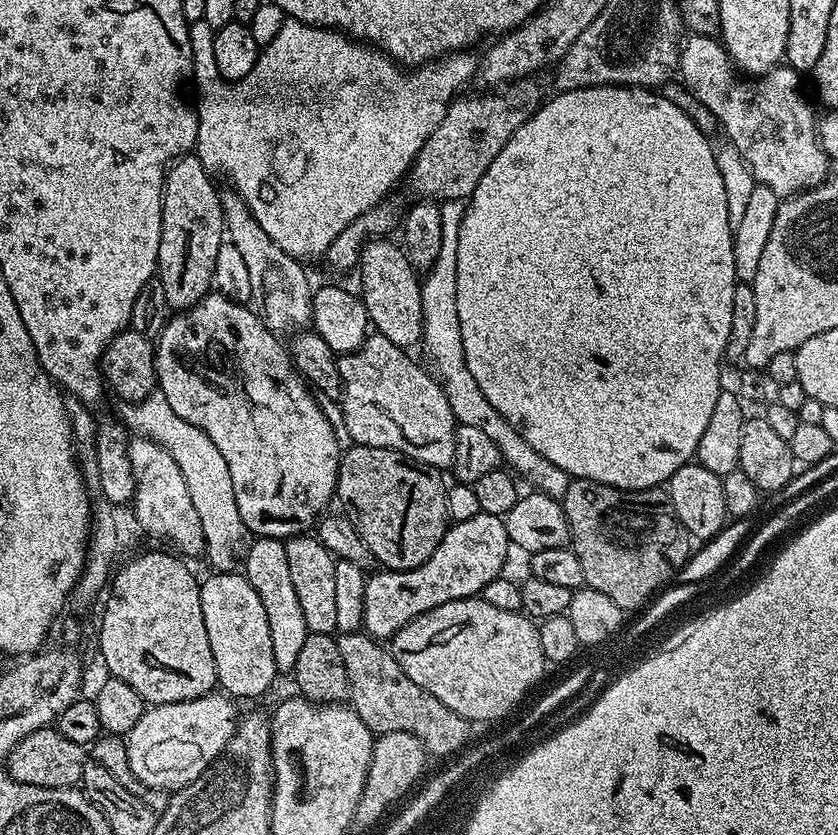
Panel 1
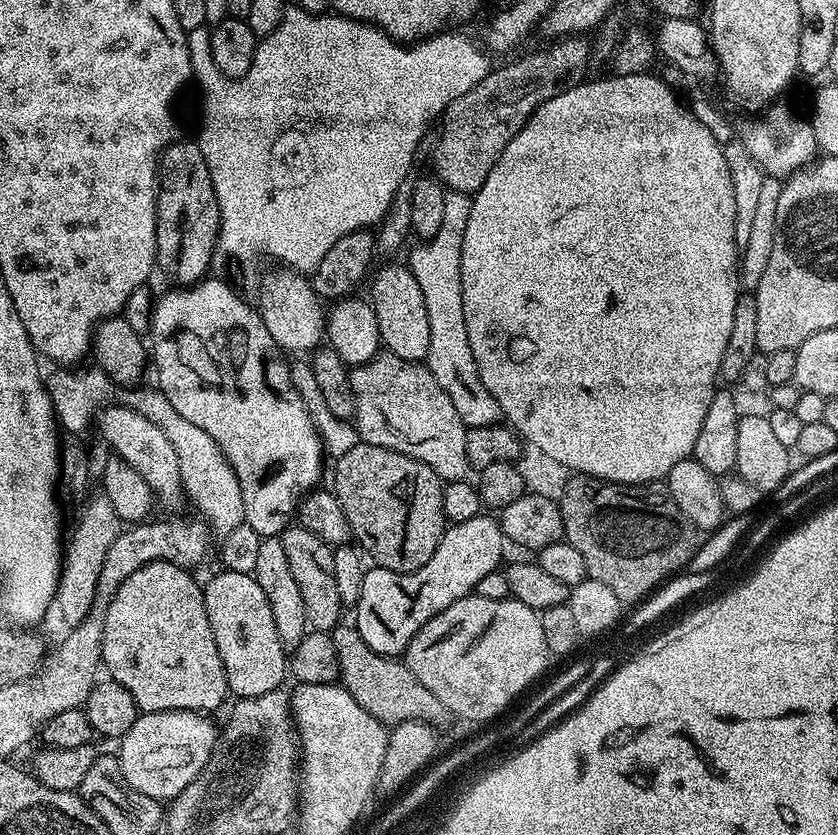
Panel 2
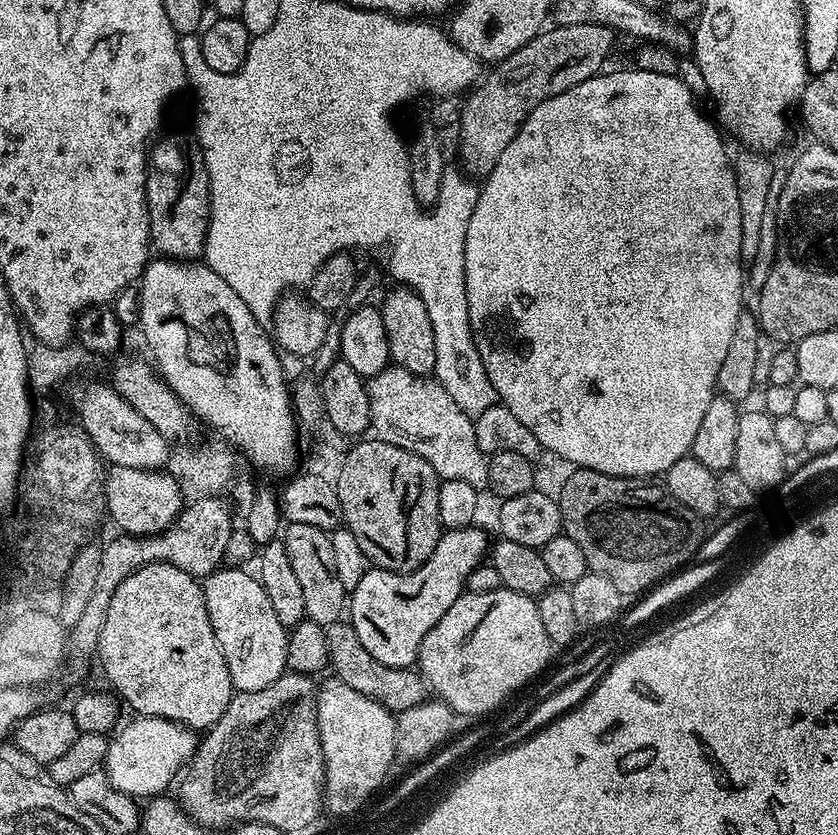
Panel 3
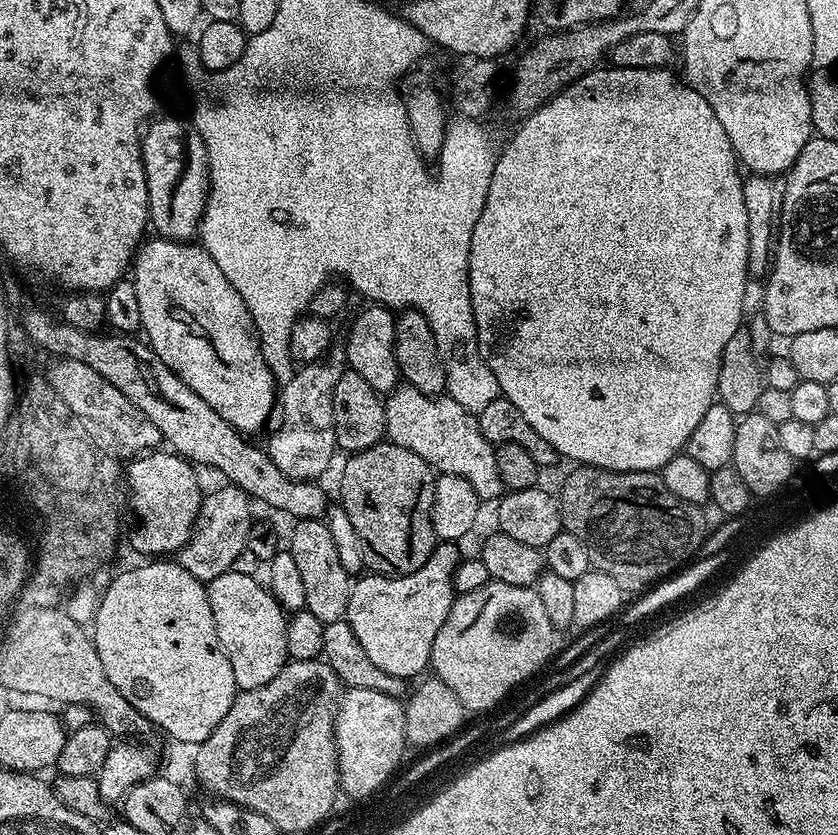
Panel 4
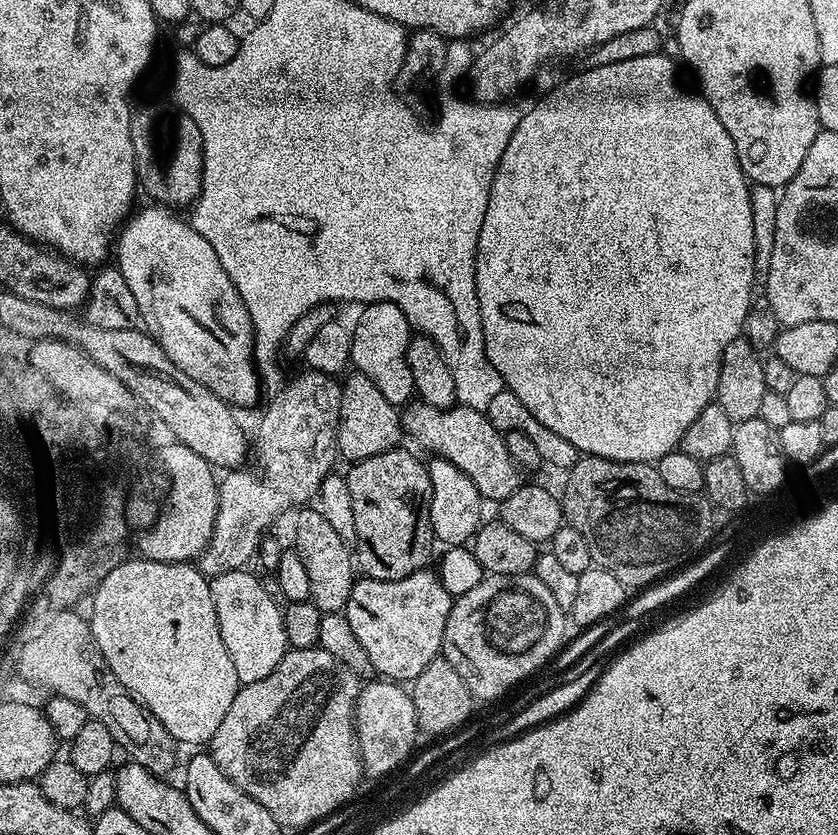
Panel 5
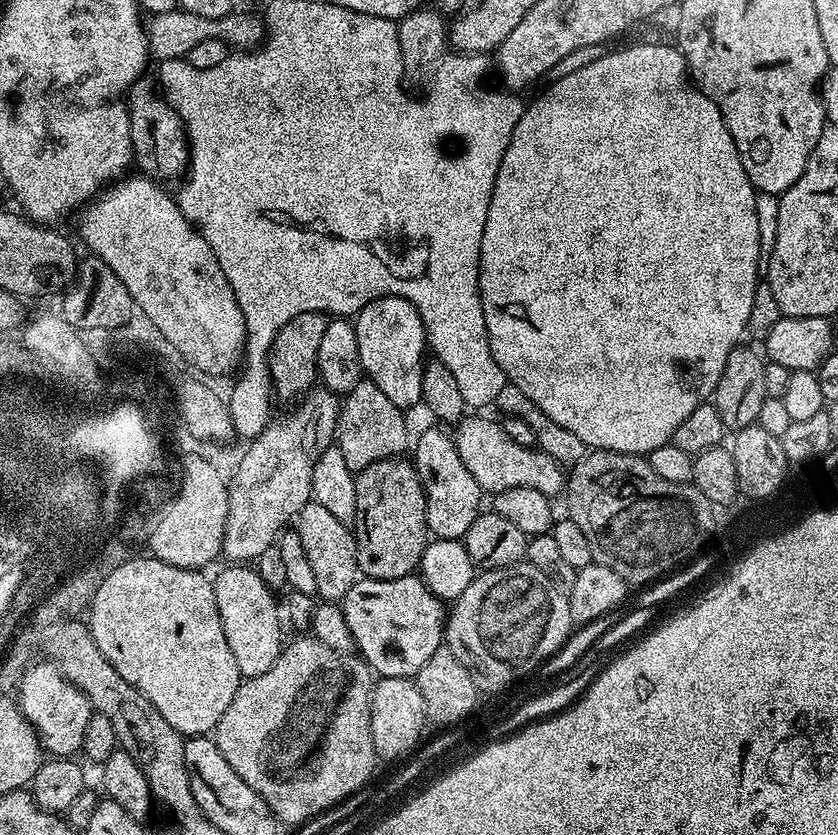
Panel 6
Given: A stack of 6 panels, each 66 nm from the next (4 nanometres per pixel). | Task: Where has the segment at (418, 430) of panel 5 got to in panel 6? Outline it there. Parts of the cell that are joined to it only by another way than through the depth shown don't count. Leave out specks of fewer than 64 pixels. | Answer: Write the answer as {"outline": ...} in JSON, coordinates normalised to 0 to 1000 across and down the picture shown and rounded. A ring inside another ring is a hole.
{"outline":[[[558,496],[542,513],[544,538],[556,557],[556,563],[570,577],[574,590],[591,592],[599,587],[613,587],[613,582],[632,582],[647,587],[655,596],[672,590],[675,584],[675,562],[656,544],[644,540],[643,535],[618,534],[609,520],[604,520],[600,507],[591,508],[578,496]]]}

